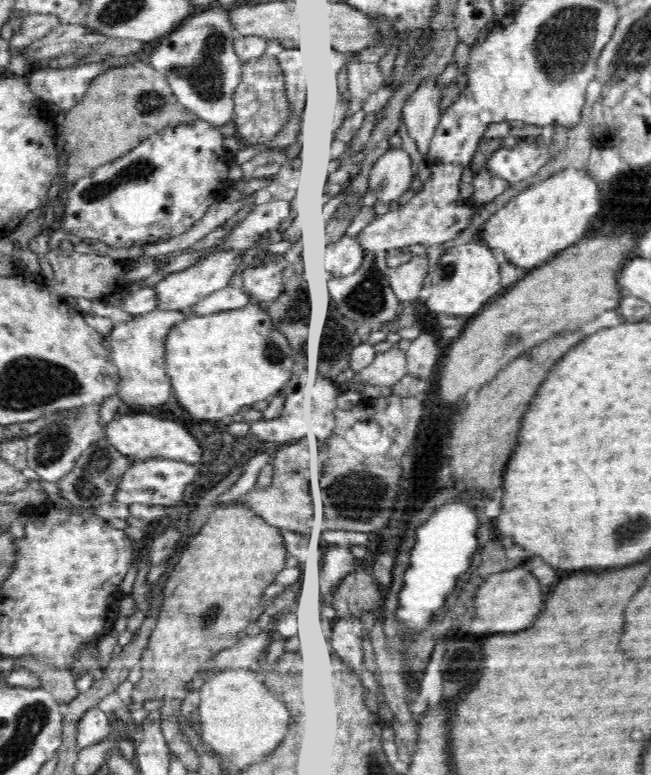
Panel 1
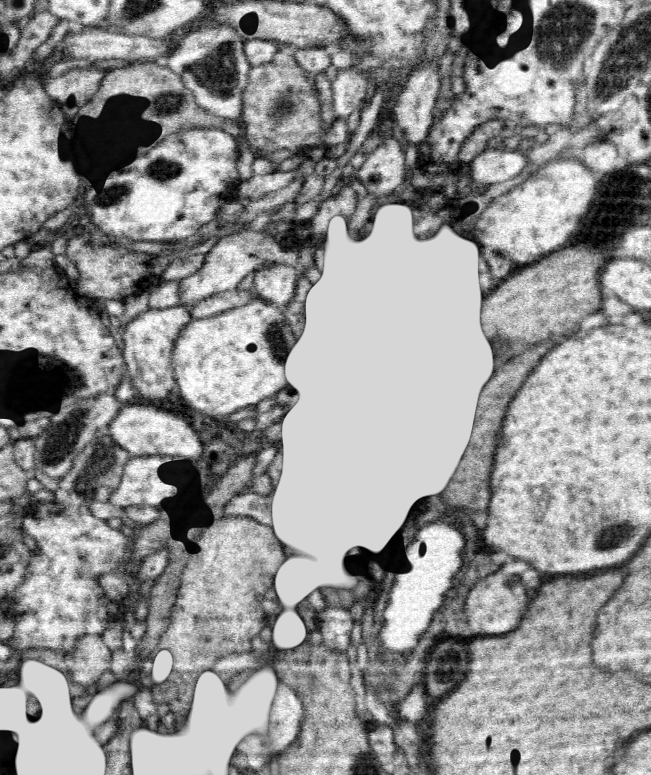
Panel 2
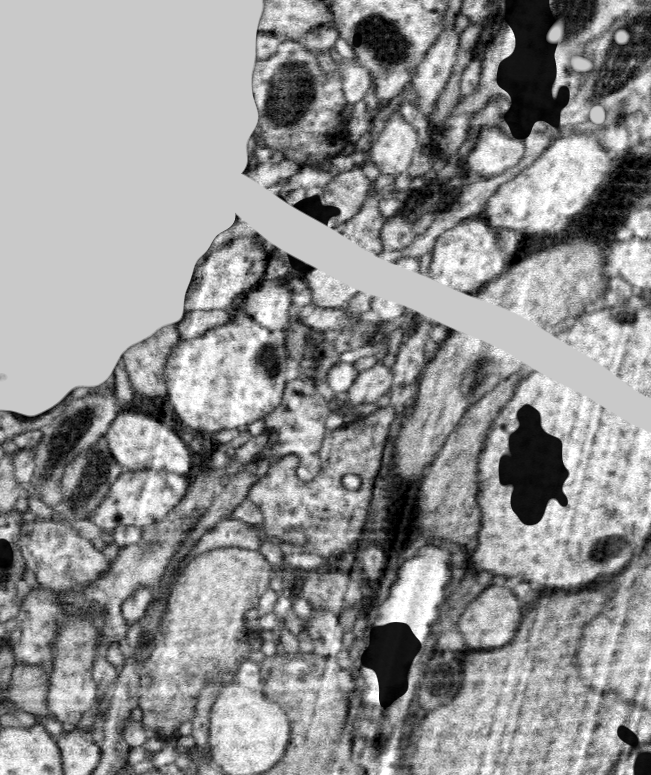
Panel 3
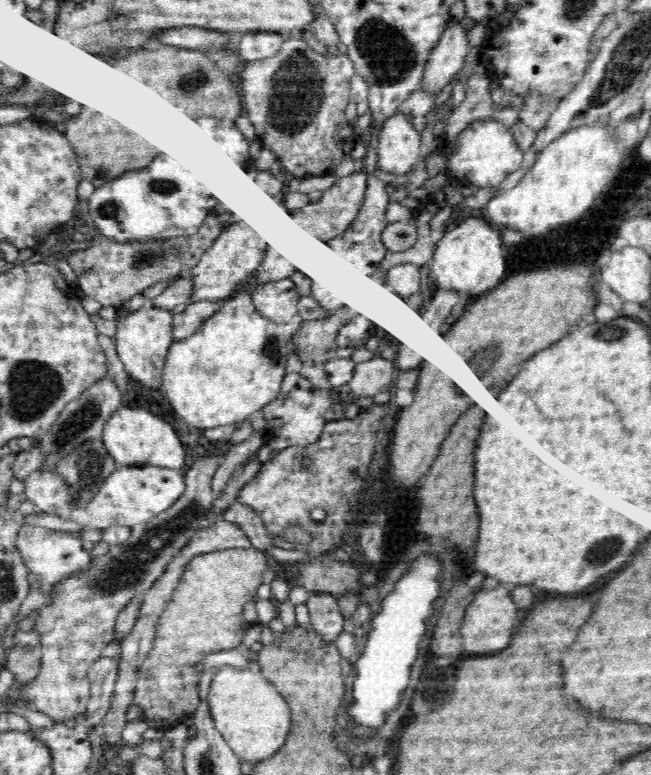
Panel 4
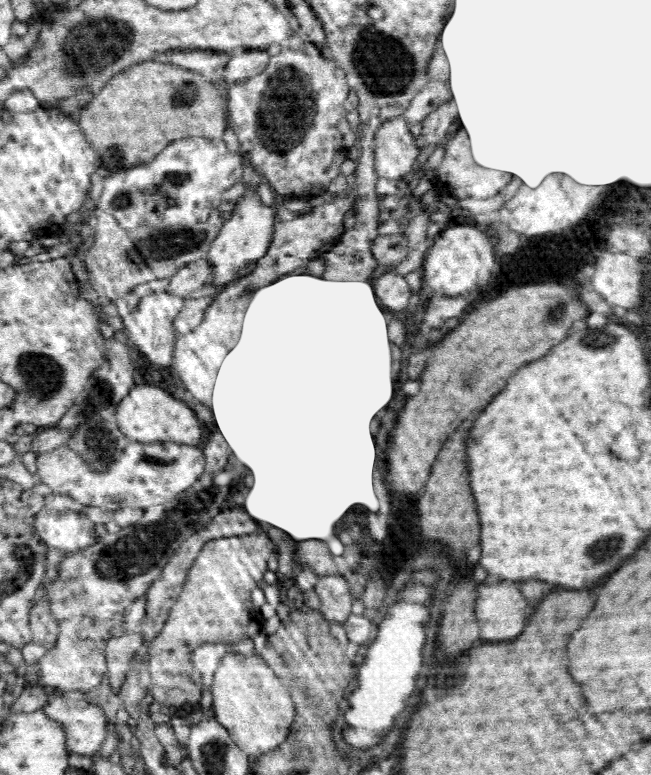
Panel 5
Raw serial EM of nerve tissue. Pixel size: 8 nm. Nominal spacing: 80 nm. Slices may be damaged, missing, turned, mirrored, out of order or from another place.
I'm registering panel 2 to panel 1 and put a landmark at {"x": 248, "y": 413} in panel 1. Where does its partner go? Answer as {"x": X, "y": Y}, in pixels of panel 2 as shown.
{"x": 250, "y": 413}

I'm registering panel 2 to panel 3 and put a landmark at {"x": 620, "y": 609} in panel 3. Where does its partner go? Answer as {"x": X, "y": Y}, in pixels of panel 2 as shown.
{"x": 625, "y": 599}

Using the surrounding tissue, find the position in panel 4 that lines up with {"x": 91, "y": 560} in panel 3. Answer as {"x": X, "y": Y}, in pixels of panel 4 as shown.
{"x": 86, "y": 559}

